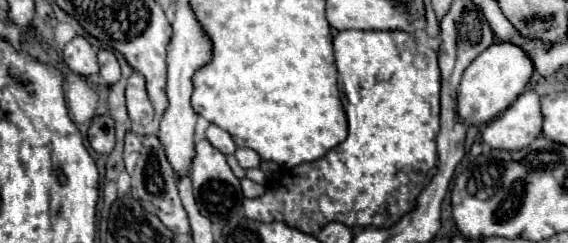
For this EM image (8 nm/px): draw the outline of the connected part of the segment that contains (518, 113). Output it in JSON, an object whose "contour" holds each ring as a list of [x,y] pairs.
{"contour":[[[524,91],[502,115],[492,119],[482,137],[492,149],[524,149],[542,133],[540,95]]]}

